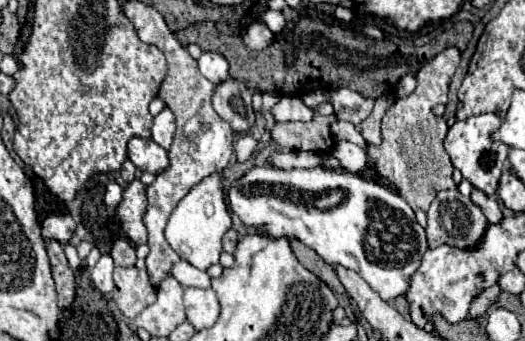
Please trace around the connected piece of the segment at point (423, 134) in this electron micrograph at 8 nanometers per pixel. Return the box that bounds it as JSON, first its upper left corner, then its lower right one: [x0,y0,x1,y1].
[367,46,461,212]

